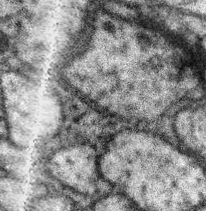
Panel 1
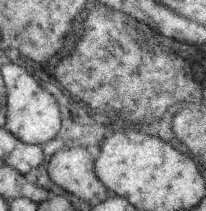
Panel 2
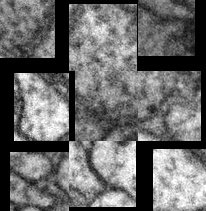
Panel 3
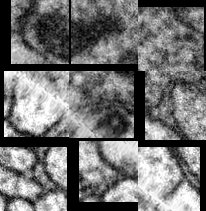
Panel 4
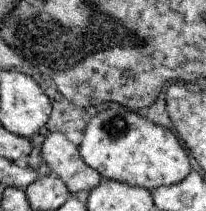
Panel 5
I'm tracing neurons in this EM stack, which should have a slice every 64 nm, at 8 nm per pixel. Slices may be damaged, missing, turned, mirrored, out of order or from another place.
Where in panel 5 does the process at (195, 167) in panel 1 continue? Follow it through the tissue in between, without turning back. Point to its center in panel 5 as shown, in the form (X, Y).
(118, 144)

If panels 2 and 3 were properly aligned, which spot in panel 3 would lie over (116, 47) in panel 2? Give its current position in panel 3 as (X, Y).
(115, 50)

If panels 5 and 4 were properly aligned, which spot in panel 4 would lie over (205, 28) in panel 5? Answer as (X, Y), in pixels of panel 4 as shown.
(198, 31)

